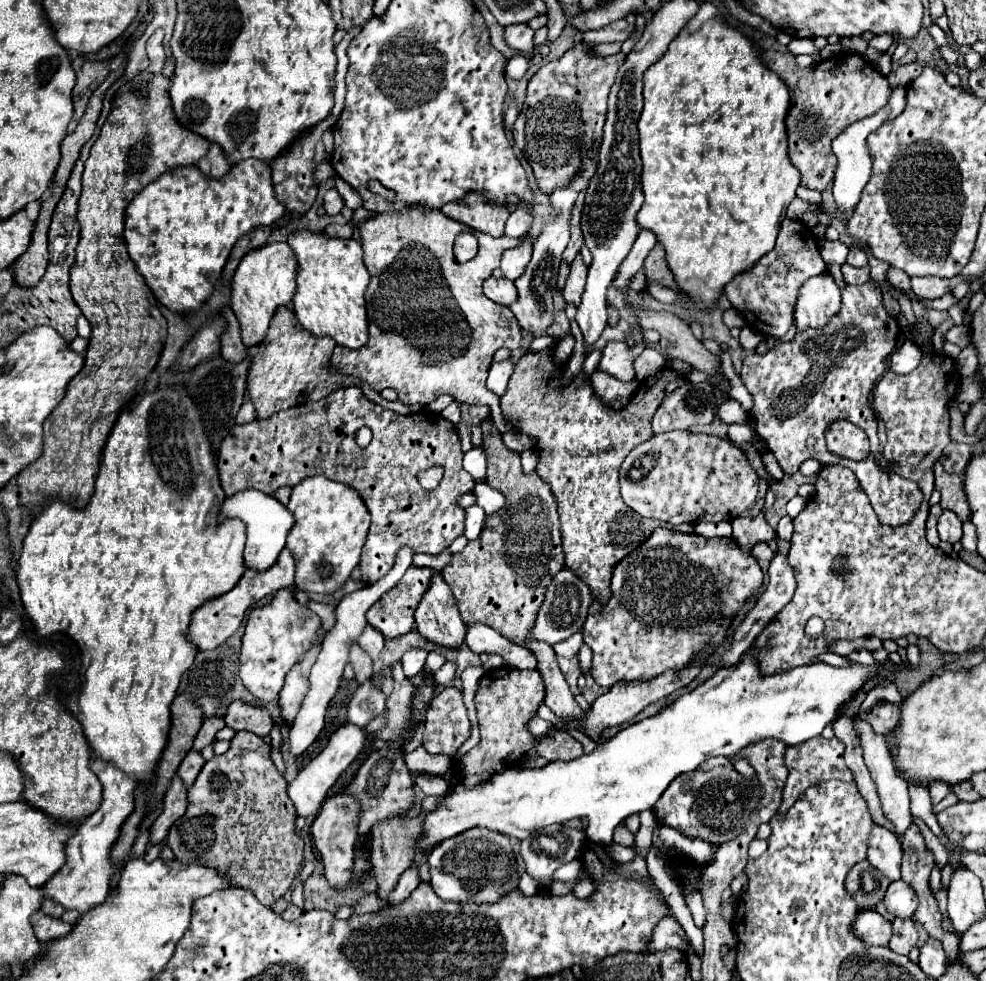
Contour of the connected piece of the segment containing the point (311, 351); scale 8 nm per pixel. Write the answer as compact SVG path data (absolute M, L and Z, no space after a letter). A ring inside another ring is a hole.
M280 307L270 323L266 337L262 339L262 343L254 349L254 355L250 357L246 393L256 409L256 417L268 419L270 415L278 411L294 407L300 403L300 395L308 395L310 401L318 401L326 397L330 391L336 391L338 387L348 387L348 385L358 385L370 401L380 403L386 409L402 415L410 414L410 407L400 400L387 401L378 391L368 387L360 377L344 377L334 367L330 367L330 357L332 357L334 347L336 343L330 337L322 337L322 339L312 337L306 329L300 327L300 323L296 321L290 309Z

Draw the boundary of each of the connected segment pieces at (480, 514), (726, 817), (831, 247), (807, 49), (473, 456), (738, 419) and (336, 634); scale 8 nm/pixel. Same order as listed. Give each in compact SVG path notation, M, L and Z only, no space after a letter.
M472 505L472 507L466 507L466 519L464 519L464 537L466 539L476 539L482 531L482 525L484 525L484 519L486 519L486 513L482 507L478 505Z
M706 759L692 775L680 775L680 779L674 779L668 785L668 791L656 801L654 815L658 823L672 827L686 837L722 845L728 839L734 839L750 819L752 807L758 803L758 789L758 781L744 779L730 759Z
M824 241L822 243L822 259L826 261L826 263L838 263L838 265L842 265L842 263L846 263L846 255L848 255L848 247L842 243L842 241Z
M792 39L790 45L788 45L788 51L792 55L800 55L800 53L812 55L812 53L816 53L816 47L814 47L812 39Z
M476 447L476 449L470 449L466 455L464 455L464 469L478 481L486 481L486 453L482 447Z
M726 399L716 407L716 417L724 423L746 423L748 413L742 409L742 405L736 399Z
M402 547L400 553L396 555L396 563L392 567L392 571L388 571L388 575L384 575L384 579L378 579L376 583L372 585L366 585L364 589L360 591L354 591L350 595L346 595L340 605L336 607L336 625L328 631L328 635L324 637L324 643L322 643L322 651L316 659L316 663L312 665L312 673L310 673L310 689L304 697L304 703L300 705L300 711L290 727L290 735L288 735L288 755L290 757L300 757L314 741L316 737L320 735L322 727L324 727L324 715L326 715L326 709L328 709L328 703L330 699L334 697L338 685L340 685L340 679L342 679L342 673L344 673L344 667L348 663L348 649L350 649L350 643L358 641L358 635L362 633L364 625L366 625L366 611L386 593L390 591L400 579L402 575L406 573L406 569L412 565L412 547Z

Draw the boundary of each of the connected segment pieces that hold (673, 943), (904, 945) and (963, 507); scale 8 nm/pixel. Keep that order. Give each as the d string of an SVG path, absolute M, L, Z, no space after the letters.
M666 915L664 919L660 919L660 923L654 927L652 939L648 943L648 951L654 953L654 951L662 951L666 947L674 947L684 953L694 953L686 939L684 929L678 925L678 921L672 915Z
M896 917L892 921L892 939L890 939L888 947L894 953L908 955L910 949L916 947L916 943L918 943L918 931L914 929L914 921L912 919Z
M936 461L936 465L934 465L934 477L936 477L934 489L938 489L940 495L942 495L940 507L954 511L962 521L970 519L970 505L968 505L966 495L964 495L962 475L946 473L942 469L942 463Z

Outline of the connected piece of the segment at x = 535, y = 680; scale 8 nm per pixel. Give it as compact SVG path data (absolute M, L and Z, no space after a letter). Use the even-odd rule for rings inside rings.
M500 667L494 671L486 671L478 683L478 691L474 695L474 703L478 709L478 725L480 725L480 743L464 755L460 763L454 763L454 771L458 777L468 777L474 773L490 771L502 773L508 767L516 765L516 761L530 749L538 749L538 755L546 761L570 761L584 755L582 743L576 741L568 731L550 731L546 737L534 737L528 731L528 719L538 713L540 703L544 701L544 681L538 671L520 671L514 667Z

